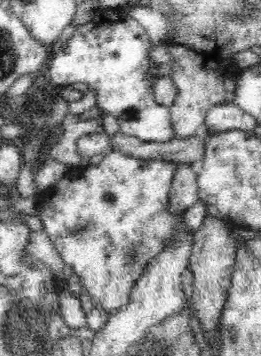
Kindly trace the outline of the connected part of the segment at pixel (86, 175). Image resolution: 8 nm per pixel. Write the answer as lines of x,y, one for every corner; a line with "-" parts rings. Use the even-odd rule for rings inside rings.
112,150
103,155
97,165
68,169
54,186
39,197
38,218
42,222
42,230
61,254
62,262
70,264
73,273
80,279
81,288
92,296
95,309
104,309
108,315
116,314
128,302
130,291
136,280
146,272
148,262
162,252
166,242
174,238
174,232
185,228
193,234
208,215
202,200
186,209
182,216
174,217
168,209
169,190
178,166
178,163
165,159
132,158

